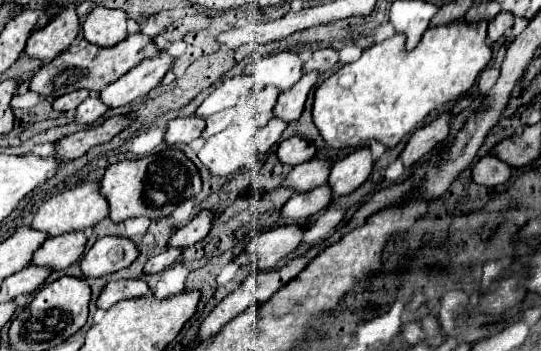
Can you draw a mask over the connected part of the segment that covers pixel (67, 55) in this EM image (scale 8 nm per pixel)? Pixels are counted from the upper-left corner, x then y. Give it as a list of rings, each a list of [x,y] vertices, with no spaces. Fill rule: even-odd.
[[[133,33],[125,41],[119,41],[113,47],[99,47],[99,45],[87,43],[81,49],[63,51],[57,59],[45,63],[37,71],[37,75],[33,75],[31,89],[37,91],[43,97],[49,97],[49,95],[59,97],[59,95],[71,93],[75,89],[89,89],[89,91],[99,93],[109,83],[113,83],[115,79],[119,79],[123,73],[127,73],[133,67],[137,67],[143,59],[157,57],[157,53],[161,53],[161,49],[157,47],[155,39],[151,35],[143,35],[143,33]]]

